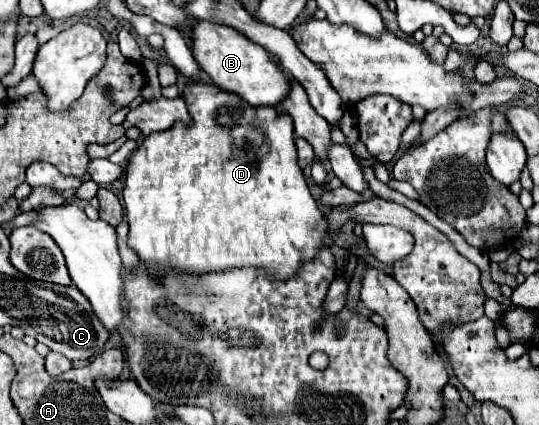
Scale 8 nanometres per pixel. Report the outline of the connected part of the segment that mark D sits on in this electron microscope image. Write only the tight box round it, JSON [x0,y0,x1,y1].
[123,83,325,279]

